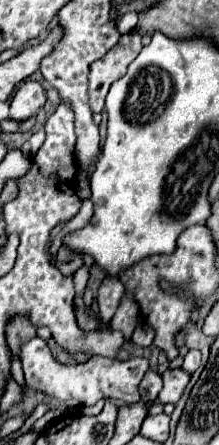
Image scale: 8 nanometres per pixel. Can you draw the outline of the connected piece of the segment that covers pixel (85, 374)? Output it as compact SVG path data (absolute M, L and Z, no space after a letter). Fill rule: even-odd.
M39 336L21 344L19 358L23 364L27 386L41 390L49 398L57 398L63 402L73 400L83 406L91 406L99 398L115 398L115 400L121 400L123 404L137 402L140 400L137 386L143 374L149 370L149 362L143 358L131 358L127 362L119 362L119 360L109 360L103 356L93 356L89 362L77 364L77 366L63 366L53 360L47 344Z

